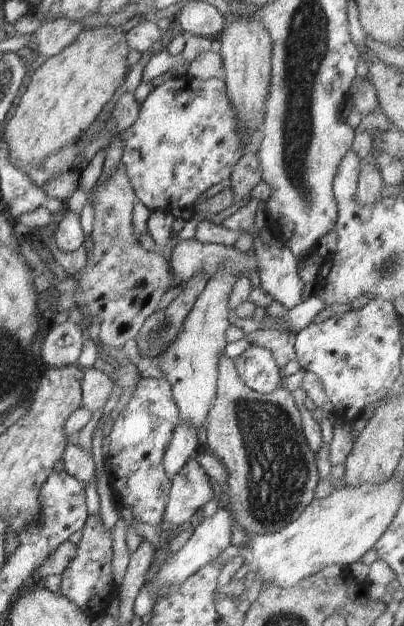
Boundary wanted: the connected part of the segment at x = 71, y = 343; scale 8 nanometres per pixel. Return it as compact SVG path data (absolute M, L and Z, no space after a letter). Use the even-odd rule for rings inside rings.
M72 319L54 324L42 344L42 360L52 367L77 365L86 339L82 333Z

